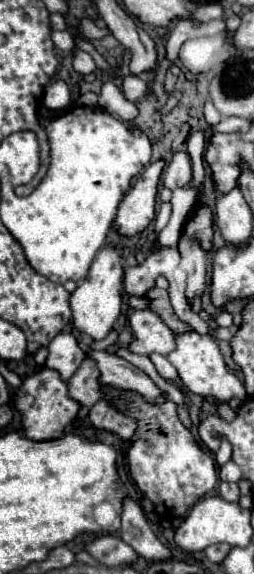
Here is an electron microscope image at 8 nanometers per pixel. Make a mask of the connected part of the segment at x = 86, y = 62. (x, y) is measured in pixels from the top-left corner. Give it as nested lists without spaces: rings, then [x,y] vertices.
[[[75,49],[75,61],[73,61],[73,67],[75,71],[79,71],[81,75],[87,75],[87,73],[93,73],[97,69],[95,61],[91,59],[89,53],[81,51],[81,49]]]

